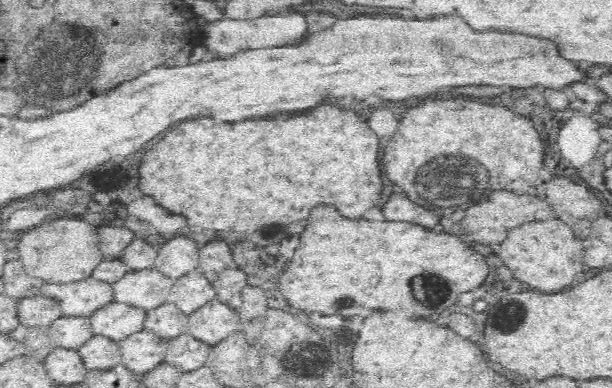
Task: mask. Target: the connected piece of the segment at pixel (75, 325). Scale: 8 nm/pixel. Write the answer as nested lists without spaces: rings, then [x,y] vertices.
[[[63,316],[49,327],[48,334],[58,346],[78,350],[83,342],[94,334],[88,316]]]

